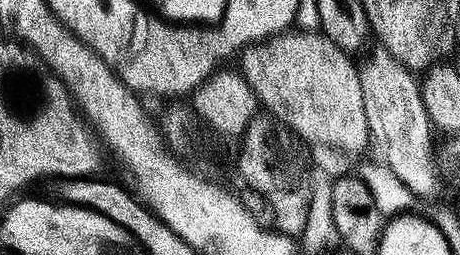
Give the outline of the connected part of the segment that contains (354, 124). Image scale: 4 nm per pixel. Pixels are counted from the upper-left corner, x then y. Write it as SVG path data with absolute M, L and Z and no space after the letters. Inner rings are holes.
M288 29L261 43L244 47L238 56L237 67L245 82L252 87L258 102L264 108L267 106L272 111L270 114L300 140L308 144L320 143L323 147L340 147L343 151L359 151L369 143L369 132L361 97L359 69L354 62L351 64L351 59L348 52L337 49L337 45L333 45L333 41L329 41L329 37L325 37L318 30Z

